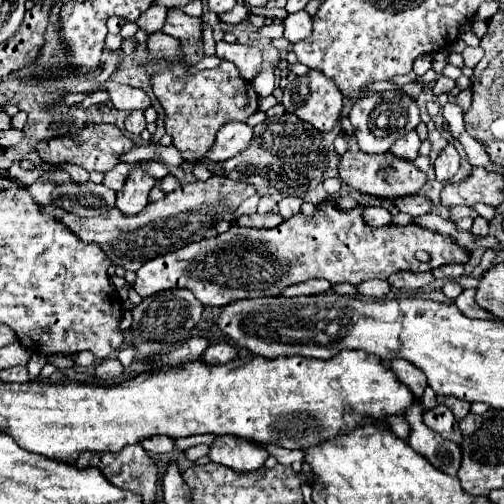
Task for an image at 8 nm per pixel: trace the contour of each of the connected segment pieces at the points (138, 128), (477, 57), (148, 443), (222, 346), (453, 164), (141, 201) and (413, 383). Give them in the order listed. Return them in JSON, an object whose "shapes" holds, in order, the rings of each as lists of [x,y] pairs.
{"shapes":[[[[139,109],[139,111],[131,111],[131,113],[125,117],[125,129],[127,129],[129,133],[139,135],[139,133],[145,129],[145,125],[147,125],[147,121],[145,121],[141,109]]],[[[467,47],[461,55],[463,55],[463,59],[465,59],[465,65],[473,69],[473,67],[481,61],[481,57],[483,57],[483,49],[481,49],[481,47],[475,47],[475,49],[473,49],[473,47]]],[[[155,435],[155,437],[149,437],[149,439],[141,441],[141,447],[143,447],[147,453],[157,453],[157,455],[173,453],[173,451],[175,451],[175,439],[165,437],[165,435]]],[[[219,343],[219,345],[211,345],[203,355],[201,361],[209,363],[209,365],[219,365],[219,363],[229,363],[237,357],[235,347],[227,345],[227,343]]],[[[451,143],[437,155],[433,167],[435,167],[437,179],[443,181],[443,183],[449,181],[449,177],[453,177],[457,173],[457,169],[459,169],[459,153],[455,151],[455,147]]],[[[133,169],[125,181],[125,187],[121,191],[117,191],[117,201],[115,207],[125,215],[137,215],[149,201],[147,195],[153,189],[155,179],[151,175],[147,175],[141,169]]],[[[391,361],[391,371],[395,373],[395,377],[411,389],[411,393],[421,399],[423,397],[423,391],[427,387],[427,379],[425,379],[425,373],[421,373],[421,369],[417,369],[415,365],[411,365],[409,361]]]]}

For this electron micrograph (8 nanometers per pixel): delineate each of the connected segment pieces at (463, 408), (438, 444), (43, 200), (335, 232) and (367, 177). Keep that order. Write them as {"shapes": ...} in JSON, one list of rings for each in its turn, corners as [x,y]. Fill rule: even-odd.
{"shapes":[[[[437,395],[437,401],[439,401],[441,405],[447,405],[447,407],[453,411],[453,415],[455,415],[457,421],[461,421],[461,419],[469,413],[469,409],[471,409],[471,405],[469,405],[467,401],[457,401],[457,397],[443,397],[443,395]]],[[[415,401],[405,411],[403,417],[405,417],[405,421],[411,427],[407,443],[417,453],[421,453],[433,467],[437,467],[439,471],[455,477],[457,471],[459,471],[459,465],[461,465],[461,461],[459,461],[459,447],[453,441],[447,441],[439,433],[429,429],[423,423],[423,411],[425,411],[425,407],[421,405],[421,401]]],[[[45,181],[45,182],[37,182],[33,185],[27,185],[25,188],[31,193],[31,196],[37,203],[40,205],[49,205],[51,204],[50,194],[52,190],[55,188],[55,184],[52,182]]],[[[331,197],[317,203],[313,215],[297,213],[273,229],[251,229],[231,225],[223,235],[185,245],[173,253],[147,261],[135,279],[135,291],[149,297],[163,289],[185,287],[195,293],[203,305],[227,305],[237,299],[281,295],[289,285],[309,279],[327,279],[331,285],[353,283],[367,279],[387,279],[399,271],[433,271],[449,263],[467,263],[469,251],[453,239],[431,229],[411,225],[371,227],[363,221],[363,205],[351,211],[337,209]],[[427,251],[429,261],[421,263],[415,253]]],[[[351,141],[347,153],[339,161],[339,179],[363,195],[403,197],[417,193],[425,185],[427,175],[421,169],[417,169],[413,161],[401,161],[401,157],[393,157],[391,151],[381,153],[381,157],[369,157],[369,153],[361,153],[355,141]]]]}

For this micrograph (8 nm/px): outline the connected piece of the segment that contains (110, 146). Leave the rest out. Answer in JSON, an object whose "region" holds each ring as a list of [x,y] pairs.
{"region":[[[99,123],[99,125],[87,125],[79,135],[75,137],[59,137],[59,139],[49,139],[49,141],[41,141],[37,143],[37,153],[41,157],[41,161],[47,163],[73,163],[83,167],[85,171],[93,173],[107,173],[111,171],[115,165],[121,163],[121,155],[135,149],[135,141],[131,141],[129,137],[125,137],[115,125],[107,125],[107,123]]]}

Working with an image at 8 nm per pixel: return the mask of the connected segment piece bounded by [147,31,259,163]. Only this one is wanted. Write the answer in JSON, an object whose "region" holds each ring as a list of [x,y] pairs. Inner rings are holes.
{"region":[[[163,31],[147,35],[147,53],[157,61],[163,59],[167,63],[165,71],[155,73],[151,79],[151,89],[165,109],[165,129],[173,137],[173,145],[181,151],[185,161],[201,161],[223,123],[247,121],[247,117],[257,111],[259,95],[251,81],[241,81],[239,69],[231,61],[223,60],[218,67],[191,73],[191,65],[187,65],[183,57],[181,41]]]}

